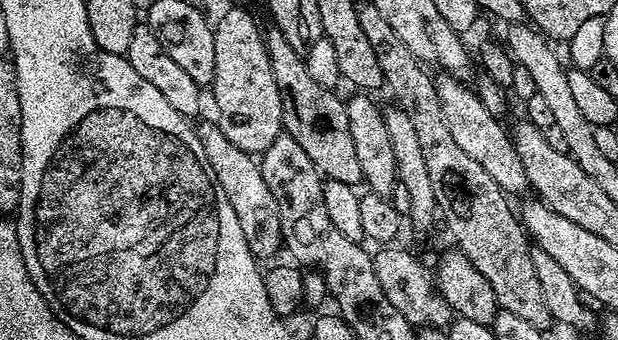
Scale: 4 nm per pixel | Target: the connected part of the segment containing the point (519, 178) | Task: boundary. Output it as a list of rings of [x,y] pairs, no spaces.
[[[439,75],[435,77],[435,90],[441,99],[441,111],[445,111],[445,123],[449,126],[449,132],[453,139],[460,145],[461,151],[469,155],[501,187],[508,195],[528,192],[529,184],[525,175],[525,166],[517,156],[517,147],[513,147],[510,132],[505,128],[504,122],[494,117],[485,109],[485,106],[474,88],[464,83],[458,77]]]

